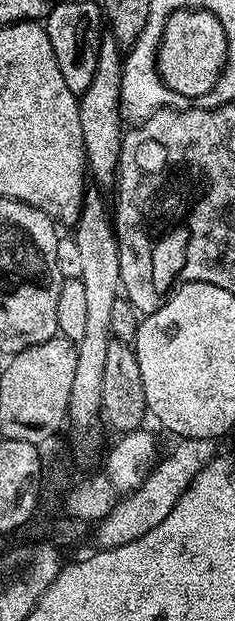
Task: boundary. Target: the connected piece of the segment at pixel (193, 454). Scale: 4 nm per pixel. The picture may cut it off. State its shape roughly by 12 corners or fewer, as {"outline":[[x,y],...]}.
{"outline":[[179,438],[132,494],[99,519],[95,546],[153,532],[216,457]]}

